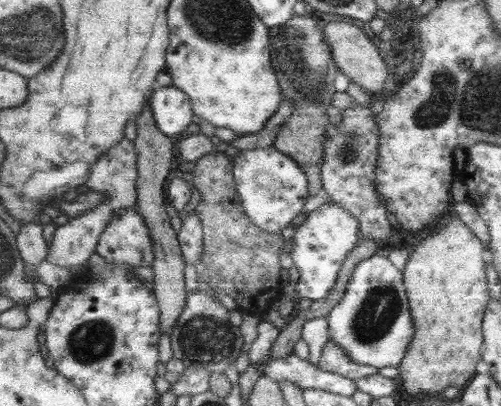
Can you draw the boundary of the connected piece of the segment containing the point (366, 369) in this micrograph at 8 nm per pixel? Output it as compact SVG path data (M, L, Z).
M326 341L322 347L318 363L316 365L323 371L336 374L341 378L351 380L361 379L366 375L373 375L377 372L377 368L369 365L359 365L349 359L344 351L332 341Z

